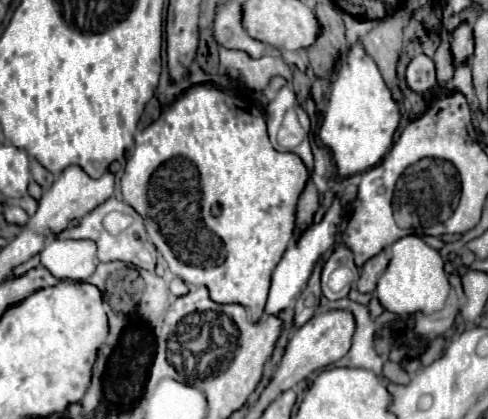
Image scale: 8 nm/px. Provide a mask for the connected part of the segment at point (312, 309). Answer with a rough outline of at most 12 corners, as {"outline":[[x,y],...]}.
{"outline":[[316,264],[304,292],[294,304],[294,328],[318,310],[320,270]]}

